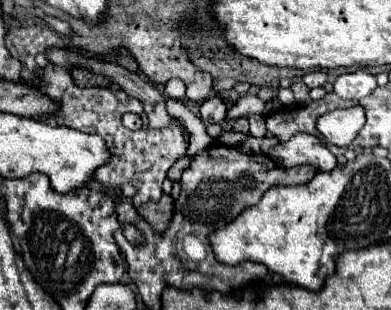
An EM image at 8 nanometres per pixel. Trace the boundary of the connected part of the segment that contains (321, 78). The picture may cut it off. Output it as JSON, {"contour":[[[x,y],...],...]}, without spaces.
{"contour":[[[325,71],[307,73],[307,75],[303,77],[303,83],[305,83],[309,89],[313,89],[313,87],[323,87],[325,81],[327,81],[327,73],[325,73]]]}

